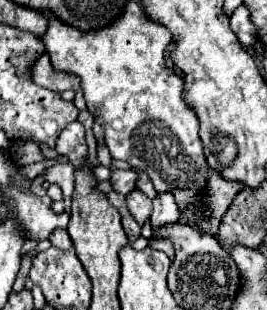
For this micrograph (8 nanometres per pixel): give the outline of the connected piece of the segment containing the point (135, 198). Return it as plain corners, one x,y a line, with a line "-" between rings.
134,188
134,190
126,196
126,202
128,202
130,214
134,216
134,220
136,220
138,224
144,224
144,222
150,218
150,214
152,214
152,200
150,200
144,192
140,192
138,188

